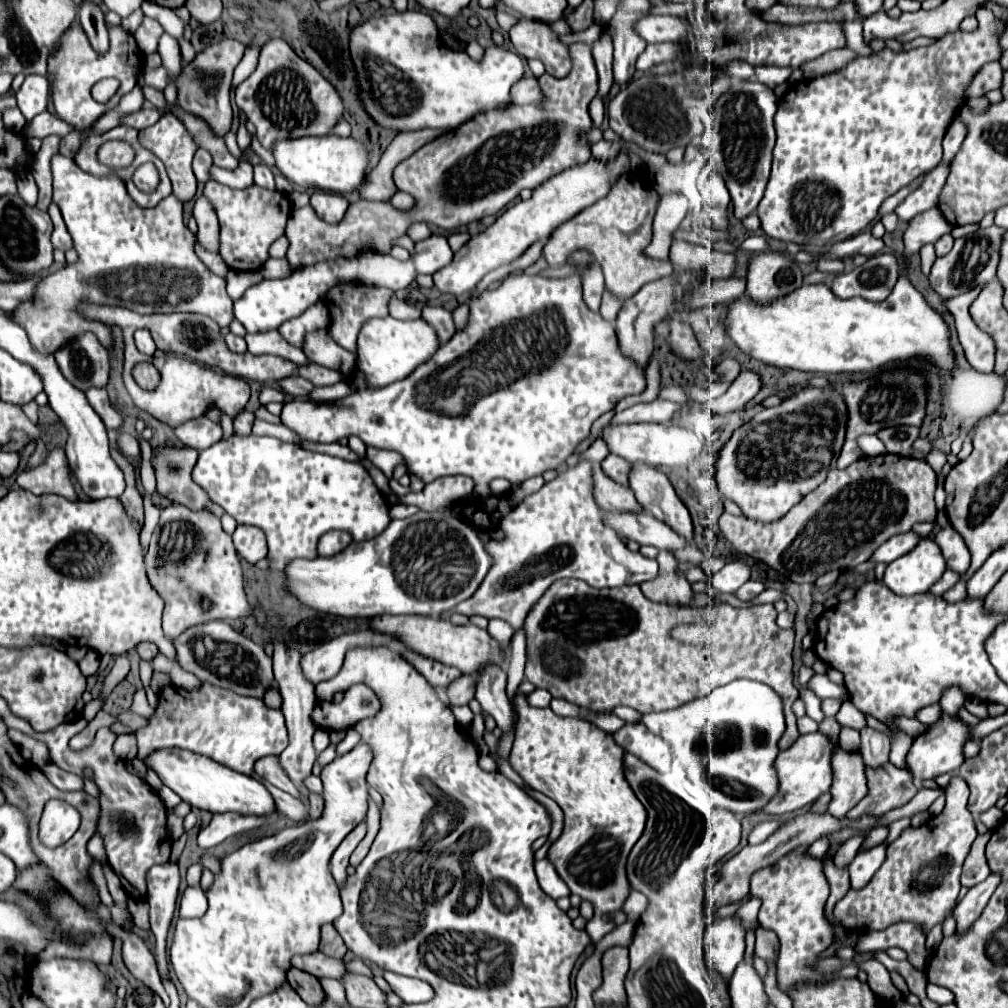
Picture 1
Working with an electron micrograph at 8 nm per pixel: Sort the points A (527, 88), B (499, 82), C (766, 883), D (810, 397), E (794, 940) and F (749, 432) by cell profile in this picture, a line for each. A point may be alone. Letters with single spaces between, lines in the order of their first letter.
A
B
C E
D F

